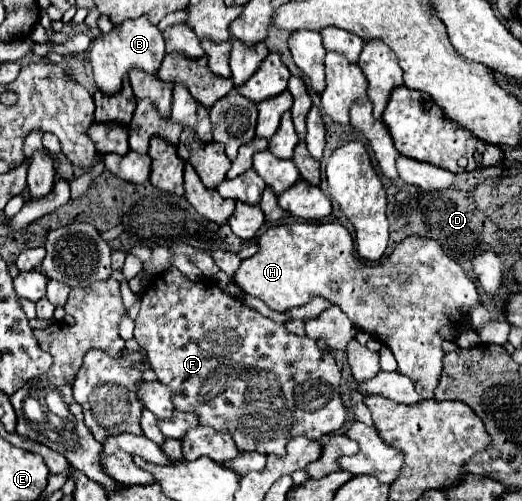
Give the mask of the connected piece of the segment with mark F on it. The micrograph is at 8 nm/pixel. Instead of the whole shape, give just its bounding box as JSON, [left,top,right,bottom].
[134,268,348,454]

